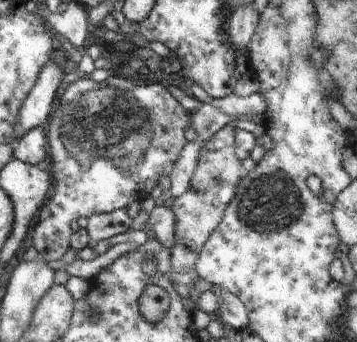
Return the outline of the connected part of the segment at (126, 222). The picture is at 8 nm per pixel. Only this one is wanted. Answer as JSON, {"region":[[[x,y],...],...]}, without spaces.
{"region":[[[127,208],[111,213],[100,213],[88,217],[86,233],[92,241],[107,240],[116,237],[118,234],[128,232],[132,227],[132,218]]]}

